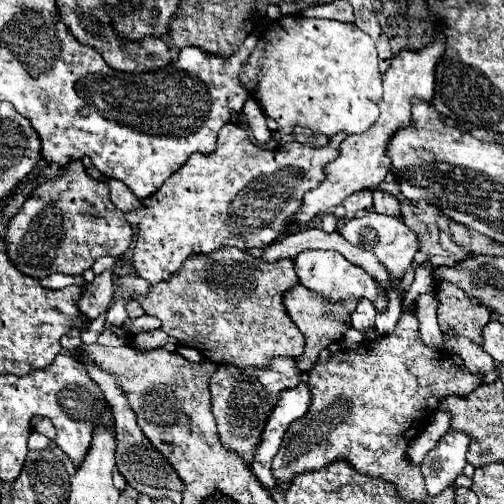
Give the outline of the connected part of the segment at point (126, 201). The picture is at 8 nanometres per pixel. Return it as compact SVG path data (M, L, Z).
M113 180L113 184L109 184L111 188L111 202L123 210L123 212L129 212L129 210L137 210L137 208L143 208L141 200L135 198L129 190L123 188L123 184L119 184L117 180Z

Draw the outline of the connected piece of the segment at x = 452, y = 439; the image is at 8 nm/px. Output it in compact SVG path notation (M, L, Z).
M447 430L443 440L437 442L437 446L425 456L421 470L425 476L425 484L429 494L443 492L447 486L453 486L455 478L463 472L467 460L467 448L469 448L469 434Z

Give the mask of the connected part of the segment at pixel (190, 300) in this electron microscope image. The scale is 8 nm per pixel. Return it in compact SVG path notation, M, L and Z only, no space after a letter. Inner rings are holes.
M237 248L193 256L169 282L151 286L151 292L139 300L143 310L159 318L161 330L183 346L197 348L211 362L229 362L239 368L263 368L275 356L297 358L303 352L305 338L289 320L283 306L283 292L299 284L293 260L275 264L263 262Z

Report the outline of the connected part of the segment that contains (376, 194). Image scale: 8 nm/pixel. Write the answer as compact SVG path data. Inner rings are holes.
M373 190L373 210L377 214L387 214L395 216L401 220L401 206L399 200L393 194L387 194L383 190Z

